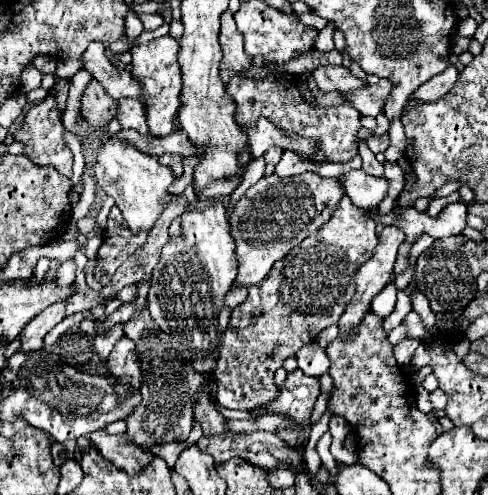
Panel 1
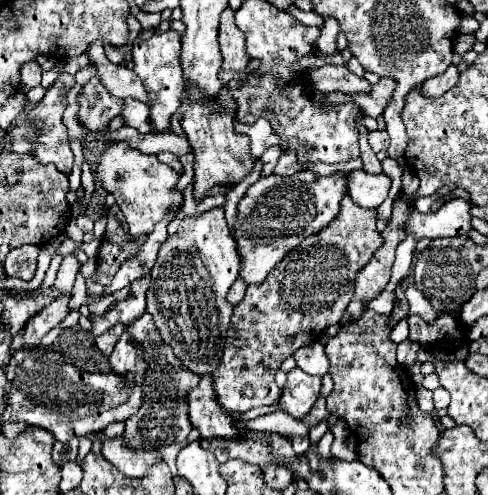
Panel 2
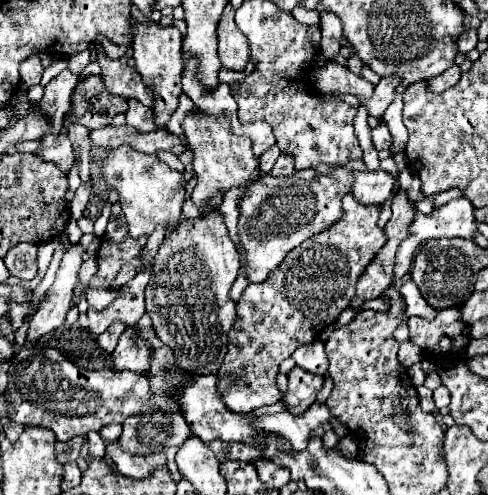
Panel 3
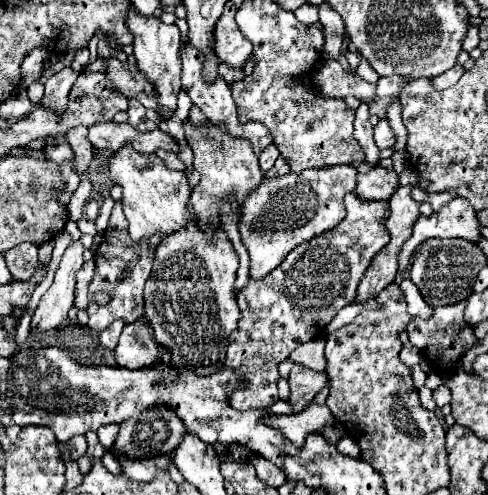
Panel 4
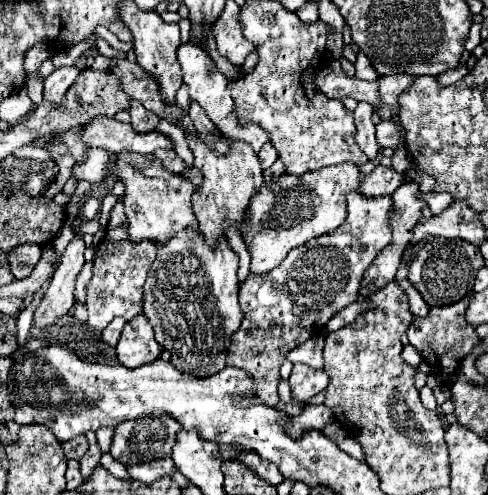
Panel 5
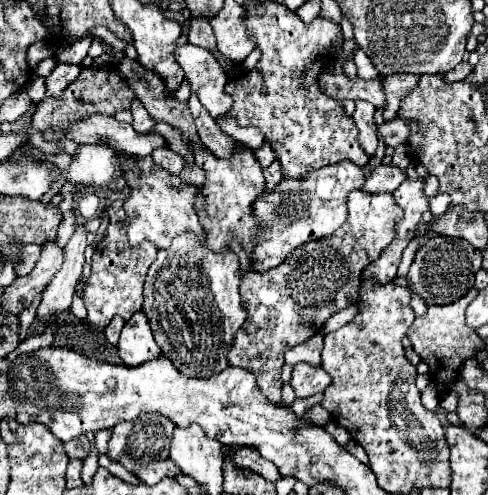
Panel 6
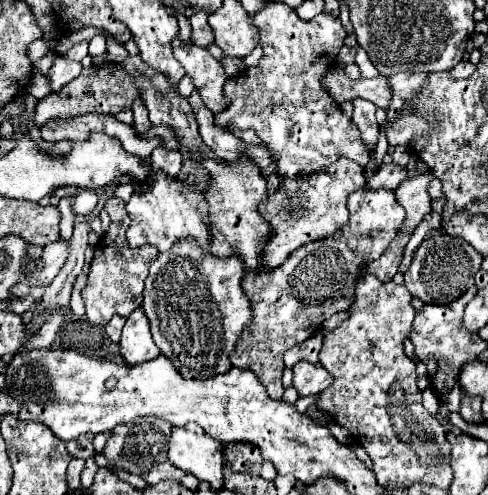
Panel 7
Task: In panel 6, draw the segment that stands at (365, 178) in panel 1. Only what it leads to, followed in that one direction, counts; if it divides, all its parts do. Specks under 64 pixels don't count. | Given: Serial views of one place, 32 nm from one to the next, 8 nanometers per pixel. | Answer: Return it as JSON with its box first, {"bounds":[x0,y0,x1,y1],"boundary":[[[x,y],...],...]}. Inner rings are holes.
{"bounds":[364,164,406,192],"boundary":[[[380,164],[364,182],[366,192],[394,192],[406,180],[404,170],[394,164]]]}

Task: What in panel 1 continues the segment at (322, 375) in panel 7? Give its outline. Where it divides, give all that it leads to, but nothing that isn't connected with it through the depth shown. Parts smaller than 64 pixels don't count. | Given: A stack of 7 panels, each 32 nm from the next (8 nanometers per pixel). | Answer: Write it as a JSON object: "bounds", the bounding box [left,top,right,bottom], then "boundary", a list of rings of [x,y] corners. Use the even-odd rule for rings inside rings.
{"bounds":[268,368,320,446],"boundary":[[[298,368],[294,372],[288,372],[288,378],[284,382],[284,388],[278,394],[278,400],[272,402],[268,408],[268,414],[288,414],[298,424],[304,426],[302,432],[278,432],[280,438],[286,440],[286,444],[296,446],[310,436],[310,414],[314,408],[314,402],[320,394],[320,380],[316,376],[306,376]]]}

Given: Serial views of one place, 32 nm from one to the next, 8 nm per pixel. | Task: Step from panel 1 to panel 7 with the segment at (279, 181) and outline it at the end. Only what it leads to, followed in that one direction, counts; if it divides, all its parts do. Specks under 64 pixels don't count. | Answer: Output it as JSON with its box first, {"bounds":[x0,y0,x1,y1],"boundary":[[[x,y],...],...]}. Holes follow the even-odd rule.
{"bounds":[260,156,364,268],"boundary":[[[346,156],[336,160],[332,166],[314,172],[310,180],[286,180],[280,184],[276,194],[268,196],[268,200],[260,204],[260,210],[264,210],[266,220],[272,222],[274,228],[272,240],[268,240],[268,248],[264,248],[264,264],[268,264],[268,268],[276,268],[294,248],[334,236],[344,224],[348,224],[348,194],[360,188],[364,188],[364,168]]]}

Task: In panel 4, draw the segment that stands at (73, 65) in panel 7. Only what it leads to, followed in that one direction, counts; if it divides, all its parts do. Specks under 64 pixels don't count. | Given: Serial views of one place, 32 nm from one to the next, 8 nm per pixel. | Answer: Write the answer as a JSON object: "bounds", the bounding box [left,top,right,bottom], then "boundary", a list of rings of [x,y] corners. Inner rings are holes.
{"bounds":[42,68,78,112],"boundary":[[[62,68],[60,72],[52,74],[44,82],[46,90],[44,90],[42,104],[50,106],[56,112],[62,112],[66,108],[66,104],[68,104],[68,92],[70,92],[72,84],[76,82],[76,76],[78,76],[78,72],[72,70],[72,68]]]}

